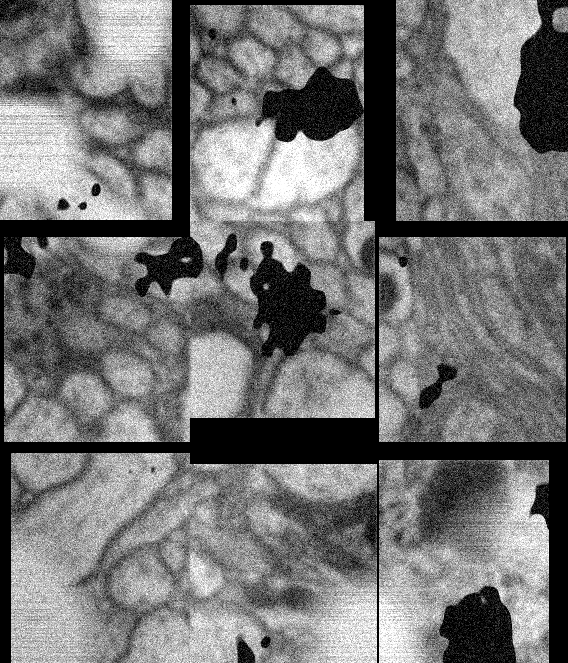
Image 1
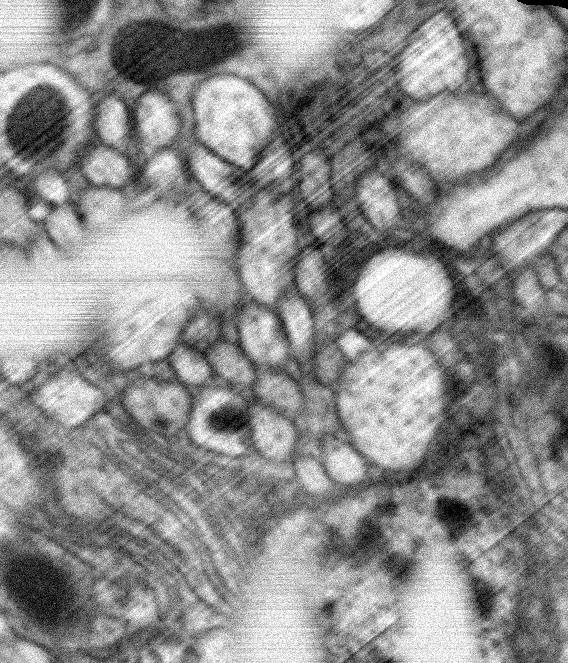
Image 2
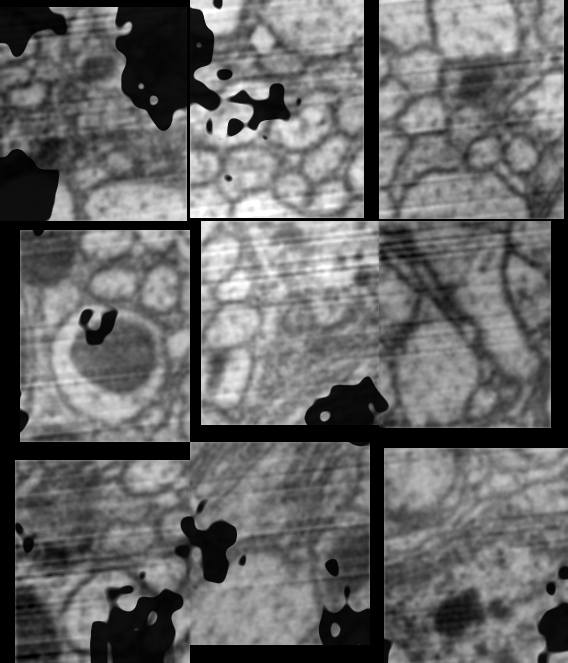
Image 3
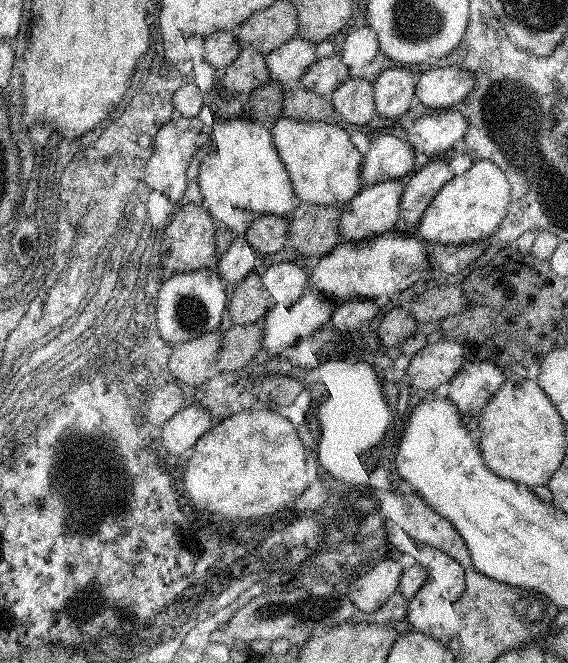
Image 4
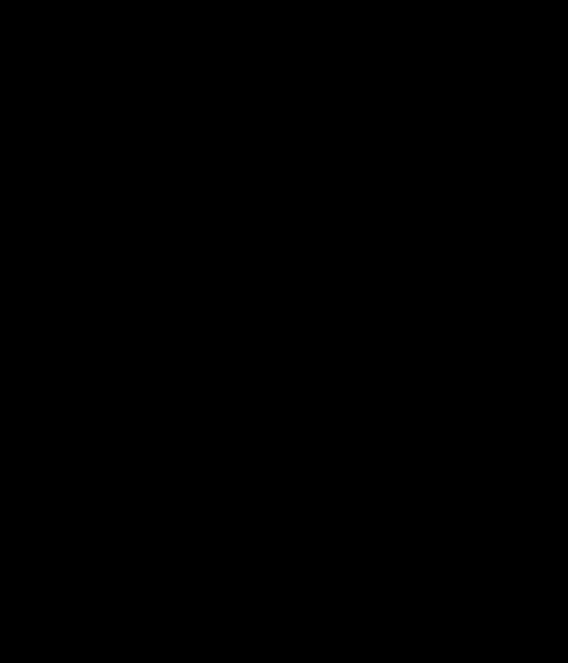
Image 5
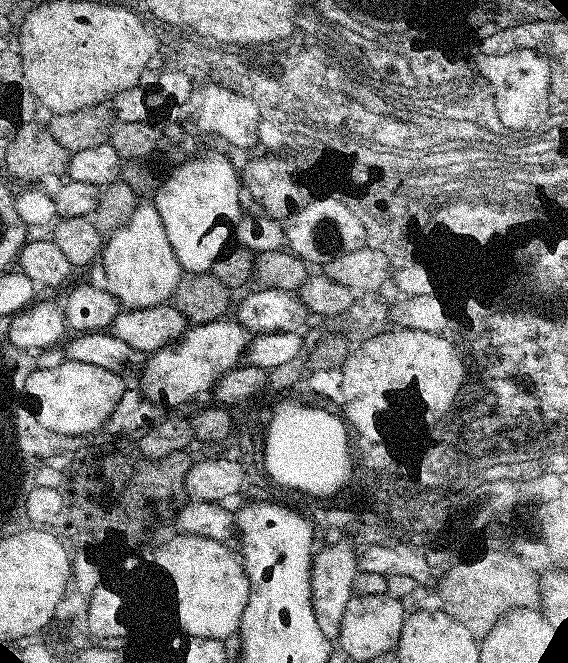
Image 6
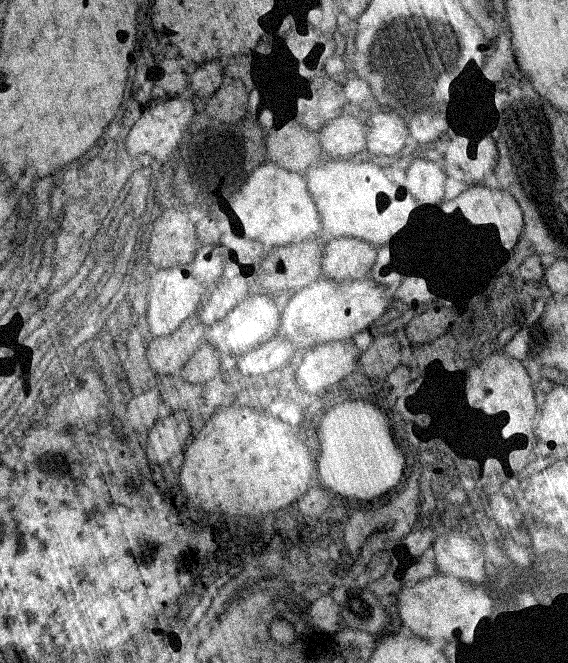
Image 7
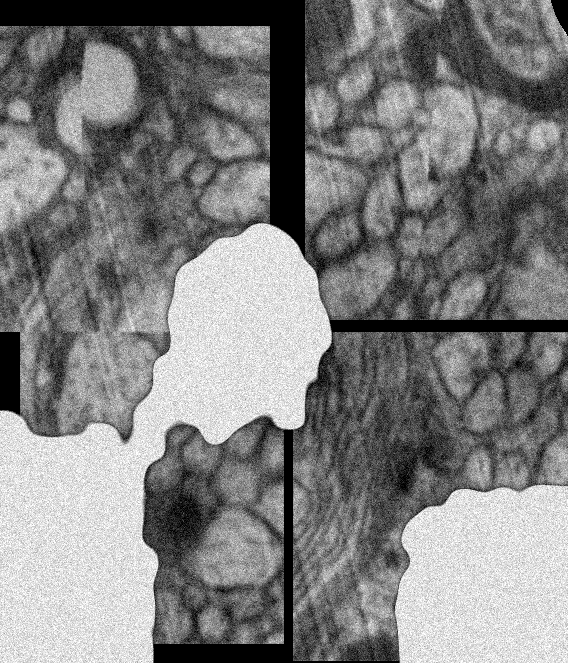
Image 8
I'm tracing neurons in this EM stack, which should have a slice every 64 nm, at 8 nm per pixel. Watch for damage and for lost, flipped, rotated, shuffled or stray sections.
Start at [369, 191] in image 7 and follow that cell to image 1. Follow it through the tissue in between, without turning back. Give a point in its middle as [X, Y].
[227, 161]

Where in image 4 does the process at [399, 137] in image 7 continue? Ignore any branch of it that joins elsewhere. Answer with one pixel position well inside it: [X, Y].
[393, 91]

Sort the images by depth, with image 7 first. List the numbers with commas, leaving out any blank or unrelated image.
7, 8, 3, 2, 6, 4, 1

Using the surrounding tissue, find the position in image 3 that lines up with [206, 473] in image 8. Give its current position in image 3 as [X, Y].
[442, 94]

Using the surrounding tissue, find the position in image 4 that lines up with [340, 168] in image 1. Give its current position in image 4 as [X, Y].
[217, 198]

